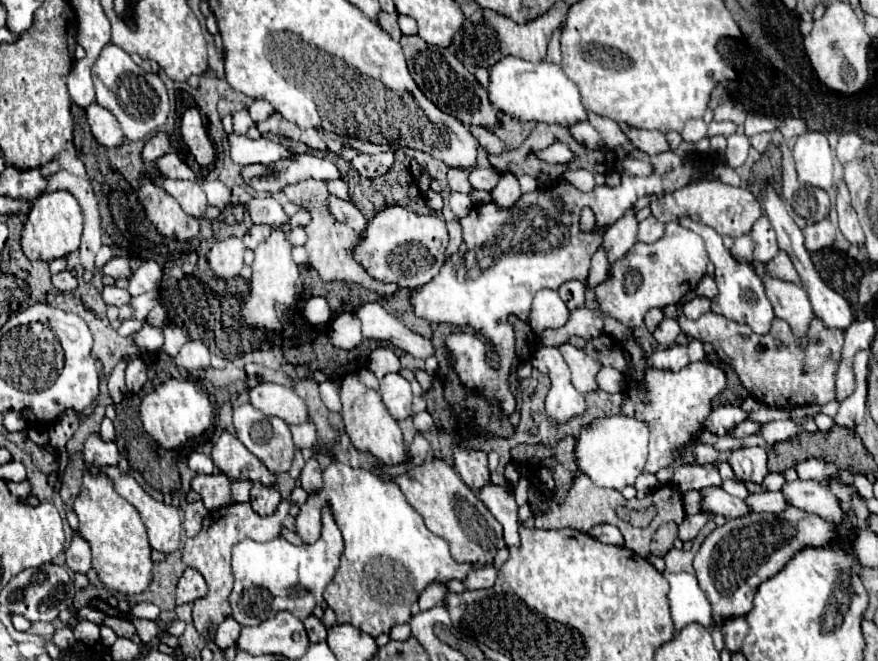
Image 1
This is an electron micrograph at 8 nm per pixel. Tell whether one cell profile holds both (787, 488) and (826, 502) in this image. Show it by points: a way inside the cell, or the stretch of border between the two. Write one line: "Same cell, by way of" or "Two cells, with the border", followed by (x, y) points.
Same cell, by way of (794, 493)

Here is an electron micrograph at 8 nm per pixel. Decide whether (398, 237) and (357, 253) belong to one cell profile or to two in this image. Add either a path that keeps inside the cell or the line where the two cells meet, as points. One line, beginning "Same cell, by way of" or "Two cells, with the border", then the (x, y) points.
Same cell, by way of (378, 243)

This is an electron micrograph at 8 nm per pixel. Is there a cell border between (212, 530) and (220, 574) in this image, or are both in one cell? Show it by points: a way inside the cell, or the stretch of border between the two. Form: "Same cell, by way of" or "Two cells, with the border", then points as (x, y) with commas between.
Same cell, by way of (224, 551), (227, 562)

